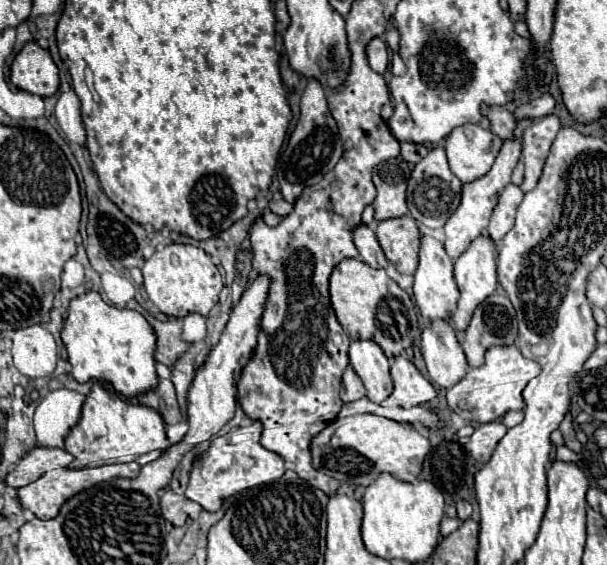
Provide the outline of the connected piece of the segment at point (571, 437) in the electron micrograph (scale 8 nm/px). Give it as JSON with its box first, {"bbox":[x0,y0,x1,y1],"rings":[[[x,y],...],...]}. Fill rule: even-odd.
{"bbox":[559,413,583,453],"rings":[[[571,413],[565,415],[563,423],[559,425],[559,431],[561,431],[563,437],[565,437],[565,445],[567,445],[573,453],[581,453],[583,445],[575,439],[575,425],[573,425],[573,417],[571,417]]]}

